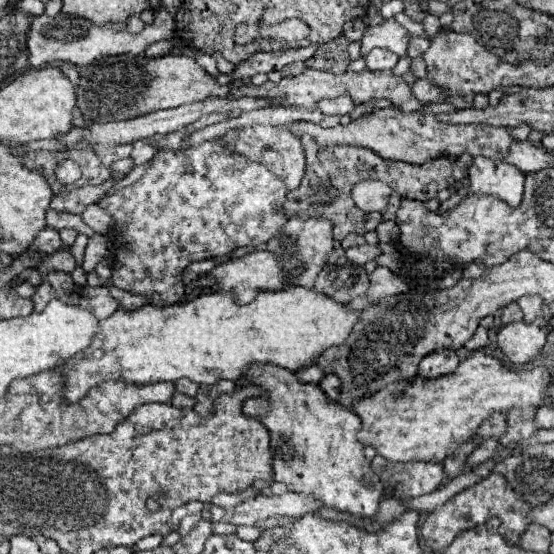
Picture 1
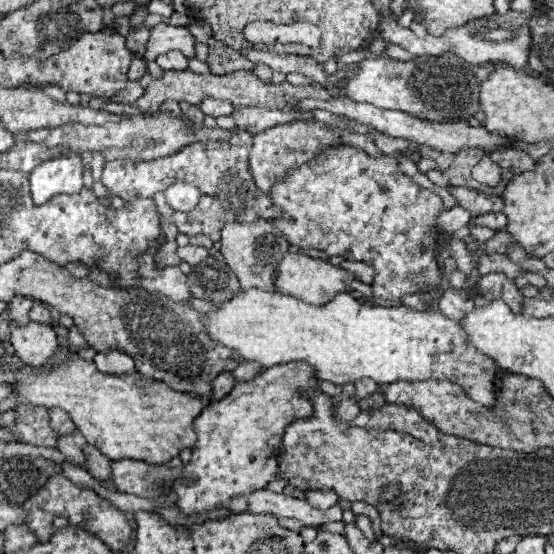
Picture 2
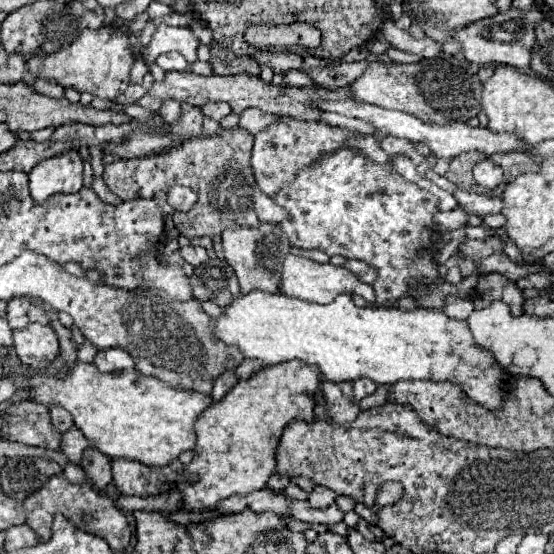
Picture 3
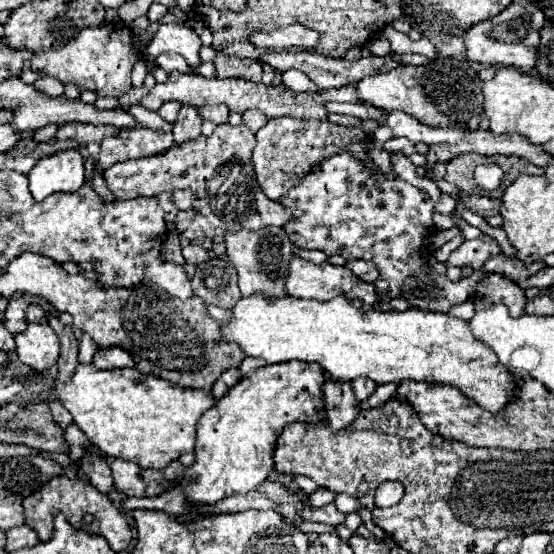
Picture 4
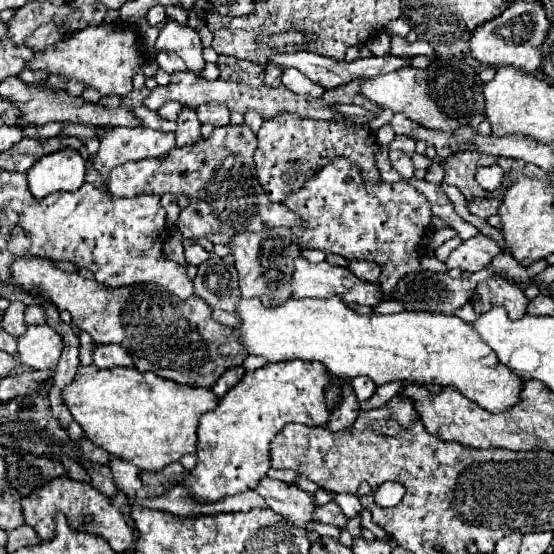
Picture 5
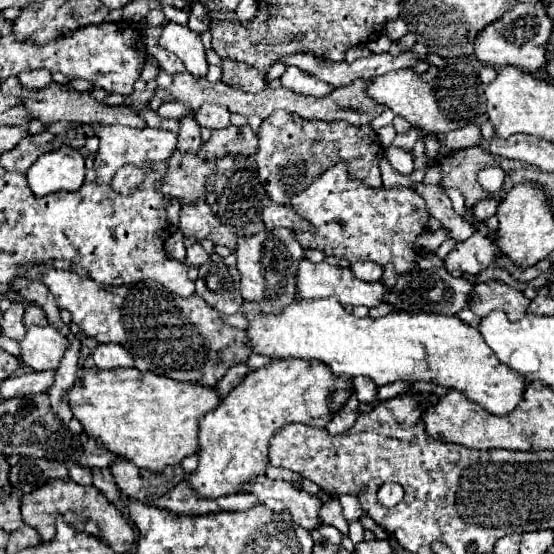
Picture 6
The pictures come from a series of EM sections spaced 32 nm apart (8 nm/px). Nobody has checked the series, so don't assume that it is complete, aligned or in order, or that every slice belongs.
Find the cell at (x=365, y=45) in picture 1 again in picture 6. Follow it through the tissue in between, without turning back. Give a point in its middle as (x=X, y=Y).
(x=181, y=41)

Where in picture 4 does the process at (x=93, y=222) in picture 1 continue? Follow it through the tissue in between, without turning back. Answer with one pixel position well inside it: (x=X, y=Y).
(x=442, y=222)

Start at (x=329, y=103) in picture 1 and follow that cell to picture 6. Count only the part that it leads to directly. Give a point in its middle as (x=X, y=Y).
(x=209, y=116)

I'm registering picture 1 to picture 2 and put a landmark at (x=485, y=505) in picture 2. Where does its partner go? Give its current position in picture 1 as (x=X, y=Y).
(x=68, y=505)

